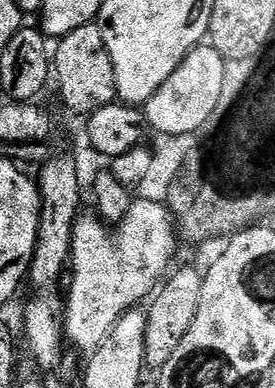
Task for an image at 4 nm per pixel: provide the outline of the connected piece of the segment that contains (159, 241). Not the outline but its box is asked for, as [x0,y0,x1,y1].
[65,198,179,355]

